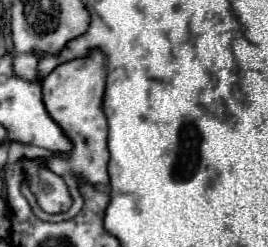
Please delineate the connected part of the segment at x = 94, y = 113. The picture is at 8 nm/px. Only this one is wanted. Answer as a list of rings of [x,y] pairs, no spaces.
[[[92,52],[86,58],[66,62],[58,66],[48,78],[42,80],[42,96],[44,104],[50,112],[50,116],[60,124],[60,128],[66,132],[66,136],[72,140],[74,150],[62,158],[50,156],[48,158],[48,168],[58,174],[66,186],[70,188],[72,196],[72,206],[64,214],[46,214],[42,208],[38,208],[36,198],[32,196],[30,188],[22,184],[22,194],[30,202],[34,214],[40,220],[46,222],[62,222],[74,218],[82,210],[82,196],[78,192],[80,182],[90,182],[90,184],[108,184],[108,146],[106,146],[106,136],[108,136],[108,122],[102,112],[102,96],[104,96],[104,86],[106,86],[106,58],[100,52]]]

